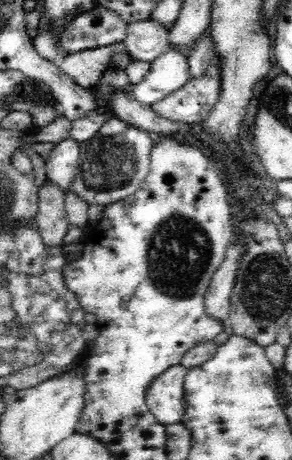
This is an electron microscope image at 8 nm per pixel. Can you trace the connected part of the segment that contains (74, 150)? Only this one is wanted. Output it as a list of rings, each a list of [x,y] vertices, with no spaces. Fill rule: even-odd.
[[[71,138],[55,145],[46,159],[45,174],[51,183],[67,192],[80,167],[80,144]]]

